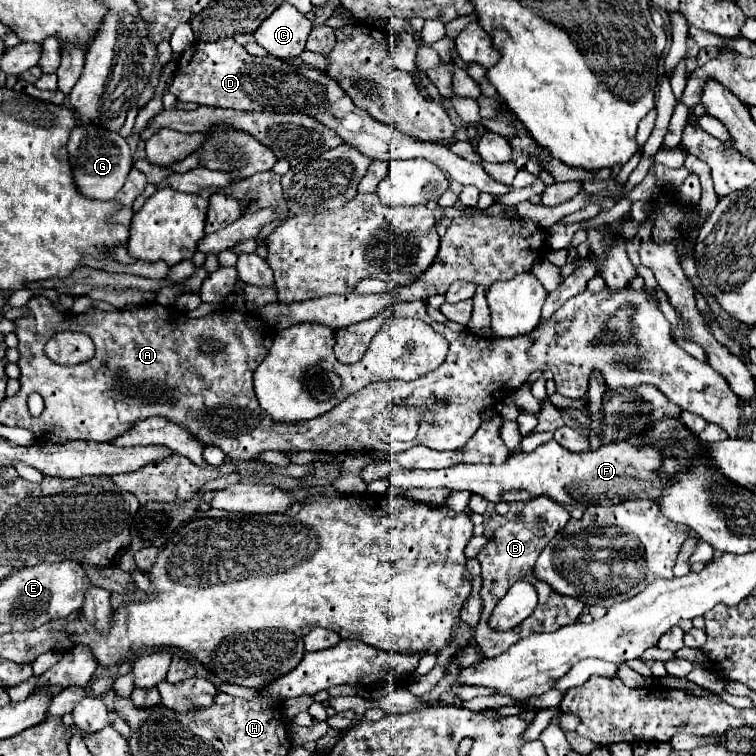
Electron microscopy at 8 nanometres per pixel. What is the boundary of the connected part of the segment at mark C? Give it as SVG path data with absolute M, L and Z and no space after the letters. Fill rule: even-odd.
M284 2L254 32L256 42L276 58L296 58L306 48L312 22Z

